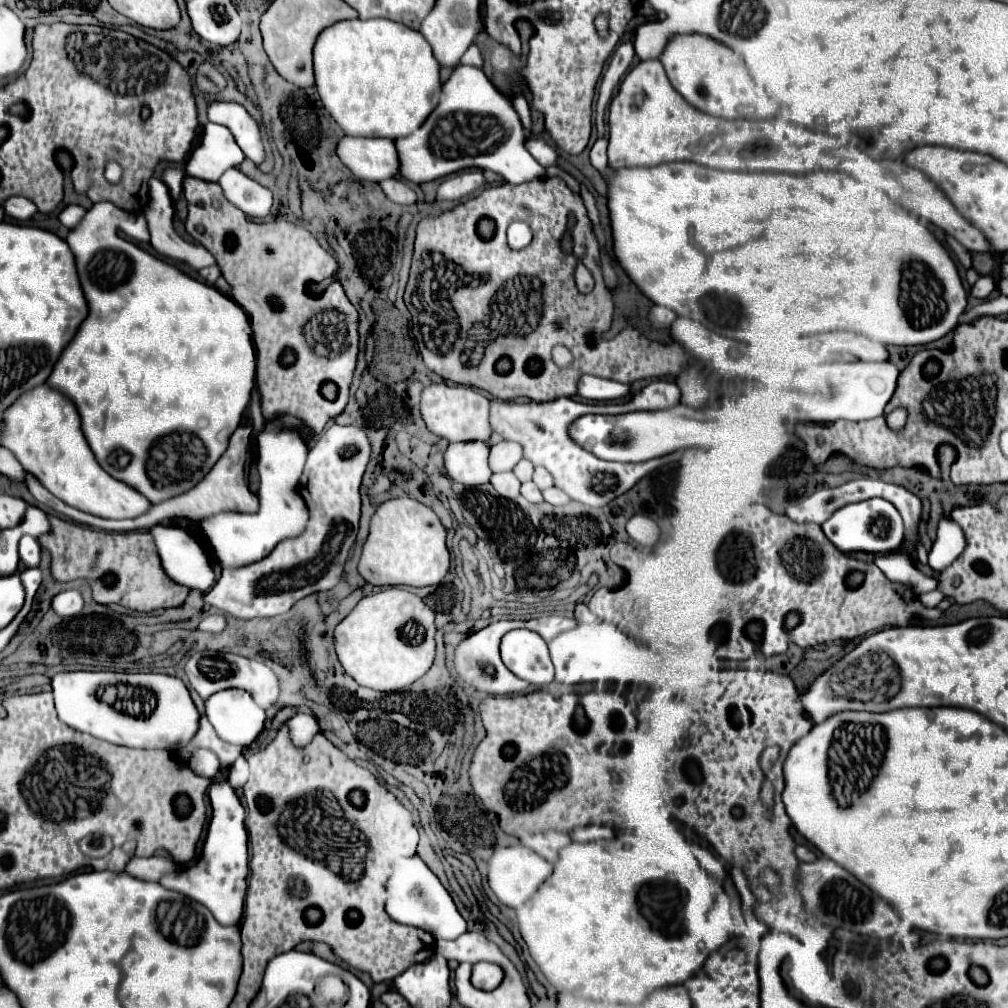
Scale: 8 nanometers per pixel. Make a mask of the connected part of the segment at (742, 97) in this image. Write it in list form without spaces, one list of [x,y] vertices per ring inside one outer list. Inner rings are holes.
[[[673,37],[659,61],[663,63],[671,85],[699,111],[723,119],[755,119],[757,111],[761,115],[761,107],[763,111],[771,111],[771,115],[775,113],[771,109],[775,105],[756,90],[755,81],[749,77],[743,61],[739,61],[739,55],[709,37]]]

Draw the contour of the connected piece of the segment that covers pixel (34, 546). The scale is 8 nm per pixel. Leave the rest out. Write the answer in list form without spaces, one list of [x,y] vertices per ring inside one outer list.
[[[23,535],[19,541],[19,557],[27,567],[37,567],[39,559],[41,559],[41,549],[35,537]]]

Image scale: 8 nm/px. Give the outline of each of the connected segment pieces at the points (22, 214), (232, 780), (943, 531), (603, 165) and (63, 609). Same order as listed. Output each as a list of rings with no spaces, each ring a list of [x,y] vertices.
[[[9,197],[3,203],[3,209],[5,209],[5,215],[9,215],[9,217],[13,217],[17,221],[27,221],[37,213],[35,203],[29,201],[27,197]]]
[[[239,757],[239,761],[235,761],[235,765],[229,771],[229,785],[233,789],[239,789],[239,787],[243,787],[247,783],[247,779],[249,779],[247,761],[243,757]]]
[[[943,517],[939,521],[937,541],[933,543],[933,549],[929,551],[929,565],[935,571],[945,569],[959,557],[963,547],[965,547],[965,537],[963,537],[961,529],[951,519]]]
[[[599,138],[595,141],[595,145],[591,147],[591,153],[589,153],[589,157],[591,157],[591,165],[593,165],[601,175],[609,173],[609,169],[611,169],[611,167],[609,167],[609,161],[607,161],[607,146],[608,140]]]
[[[68,591],[57,594],[51,602],[51,608],[61,615],[61,617],[71,617],[71,615],[77,615],[84,606],[84,600],[82,596],[69,593]]]

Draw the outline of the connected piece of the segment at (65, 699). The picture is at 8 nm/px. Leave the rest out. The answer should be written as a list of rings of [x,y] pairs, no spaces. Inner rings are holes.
[[[73,671],[73,673],[57,673],[53,677],[53,695],[55,695],[55,709],[63,723],[69,727],[89,733],[97,739],[111,741],[125,747],[137,749],[163,749],[163,751],[177,751],[179,747],[187,745],[199,727],[199,711],[191,701],[191,695],[185,683],[177,677],[159,675],[159,673],[91,673],[91,671]],[[79,681],[99,681],[99,685],[117,685],[117,683],[131,683],[131,685],[147,685],[153,693],[157,691],[157,705],[155,713],[149,719],[127,717],[123,713],[107,713],[107,705],[103,701],[95,701],[95,693],[79,693]]]

